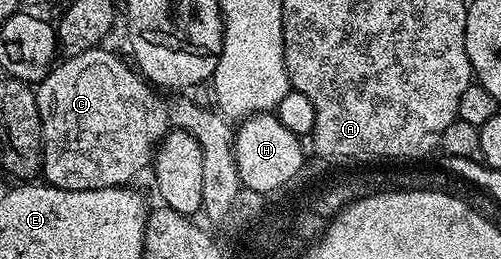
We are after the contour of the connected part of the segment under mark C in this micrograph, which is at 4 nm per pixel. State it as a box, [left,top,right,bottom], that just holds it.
[35,46,170,191]

